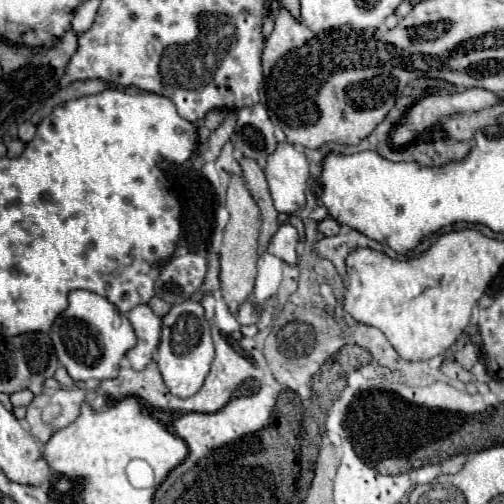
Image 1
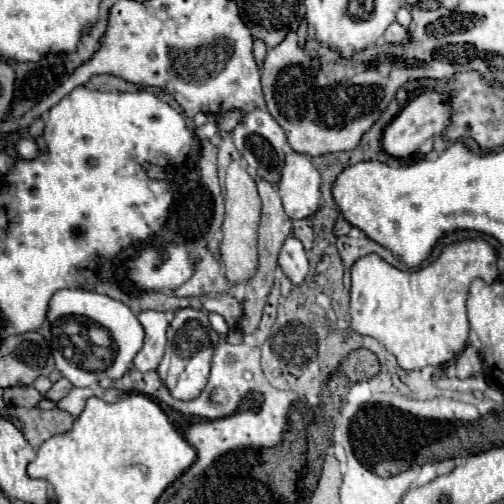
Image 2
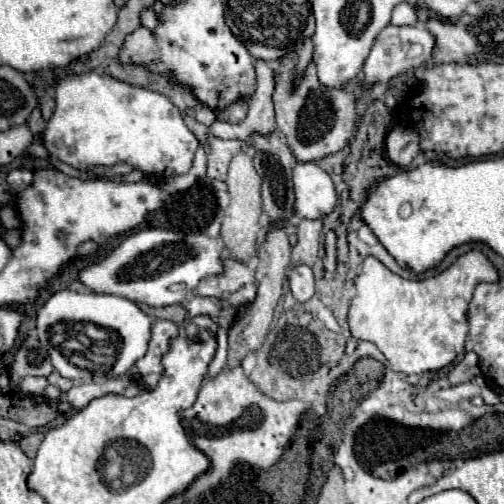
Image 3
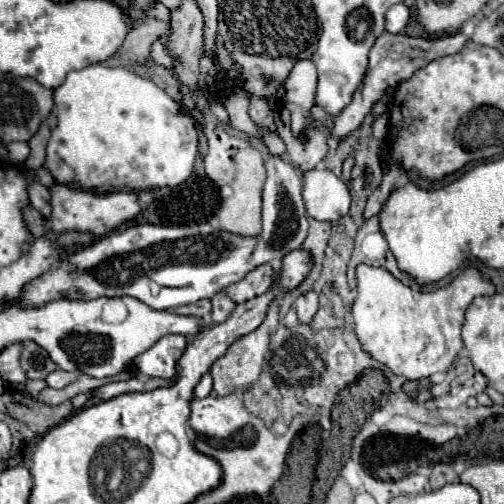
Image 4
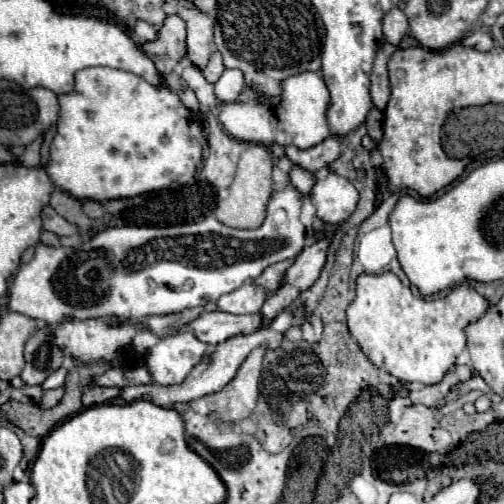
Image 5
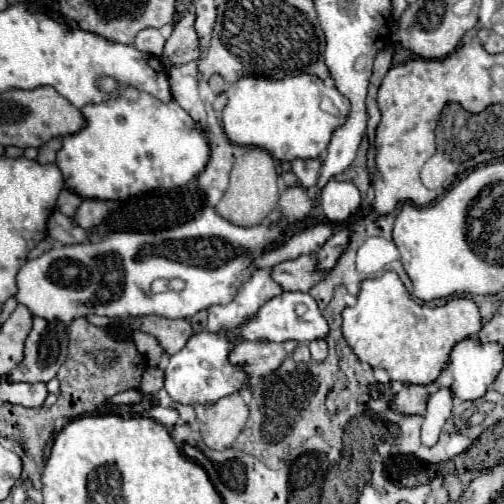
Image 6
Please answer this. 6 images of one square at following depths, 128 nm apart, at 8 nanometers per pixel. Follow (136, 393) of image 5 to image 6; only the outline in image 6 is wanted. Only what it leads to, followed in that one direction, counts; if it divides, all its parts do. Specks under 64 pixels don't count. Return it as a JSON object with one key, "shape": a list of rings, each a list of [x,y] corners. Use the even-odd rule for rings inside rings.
{"shape":[[[240,340],[240,344],[232,348],[232,356],[228,356],[228,360],[232,360],[232,364],[248,364],[248,376],[258,378],[272,374],[282,364],[282,360],[294,352],[294,348],[296,342],[292,340],[290,342]]]}

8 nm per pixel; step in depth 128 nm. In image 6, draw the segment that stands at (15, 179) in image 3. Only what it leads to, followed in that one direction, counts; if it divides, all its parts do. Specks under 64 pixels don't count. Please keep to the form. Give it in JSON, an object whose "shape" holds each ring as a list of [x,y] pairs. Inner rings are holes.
{"shape":[[[54,212],[48,218],[48,236],[60,244],[78,244],[78,242],[84,242],[88,234],[72,218],[60,212]]]}

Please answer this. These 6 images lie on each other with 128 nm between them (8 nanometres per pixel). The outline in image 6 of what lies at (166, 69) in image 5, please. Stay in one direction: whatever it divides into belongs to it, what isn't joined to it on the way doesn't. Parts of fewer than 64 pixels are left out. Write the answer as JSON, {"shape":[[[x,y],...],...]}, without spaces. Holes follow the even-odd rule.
{"shape":[[[188,12],[182,20],[174,24],[172,36],[166,40],[160,60],[166,64],[166,68],[174,68],[198,58],[200,58],[200,42],[194,32],[194,14]]]}

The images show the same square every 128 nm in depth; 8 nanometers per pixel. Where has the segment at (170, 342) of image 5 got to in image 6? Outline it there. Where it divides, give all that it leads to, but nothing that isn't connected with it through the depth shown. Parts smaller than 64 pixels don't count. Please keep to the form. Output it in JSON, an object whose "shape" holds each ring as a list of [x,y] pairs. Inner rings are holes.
{"shape":[[[204,330],[194,334],[180,352],[168,356],[168,366],[164,370],[164,388],[170,394],[170,398],[182,404],[212,404],[222,396],[246,390],[246,374],[238,366],[228,364],[226,358],[234,342],[236,340],[228,340],[226,336]]]}

